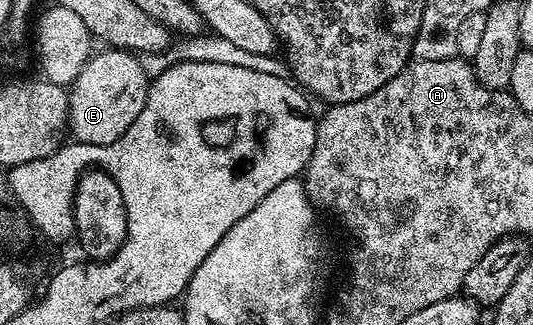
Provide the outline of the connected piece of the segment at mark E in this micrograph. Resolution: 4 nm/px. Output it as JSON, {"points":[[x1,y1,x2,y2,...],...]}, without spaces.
{"points":[[116,48,102,51,102,54,94,53,90,57,72,86,68,87,69,134,78,142,96,146,106,146,119,140,119,136,135,124,135,116,143,112,151,81,143,72,138,55]]}

